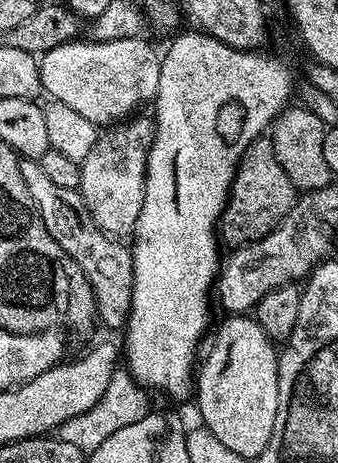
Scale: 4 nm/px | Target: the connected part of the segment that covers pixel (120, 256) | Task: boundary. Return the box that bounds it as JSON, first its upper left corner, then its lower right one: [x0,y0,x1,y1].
[20,158,133,328]

